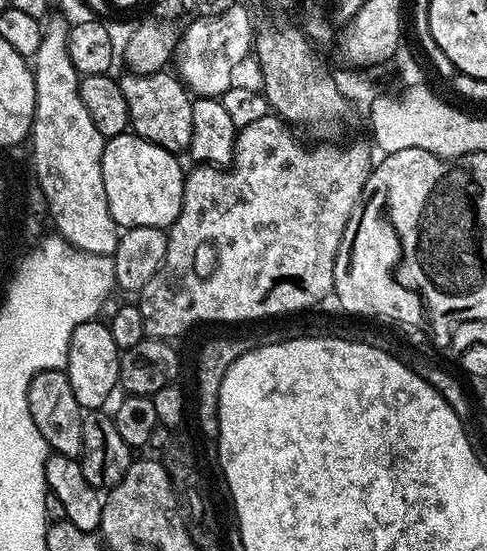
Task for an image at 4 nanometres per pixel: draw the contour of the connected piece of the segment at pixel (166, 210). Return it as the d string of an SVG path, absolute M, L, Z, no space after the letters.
M126 132L124 134L116 134L113 138L106 141L103 148L103 160L101 161L101 167L103 168L103 188L107 192L107 204L109 205L109 214L116 220L118 227L128 228L132 226L158 226L162 228L168 228L173 225L173 222L179 216L181 211L181 197L183 196L183 188L185 187L185 174L181 166L177 163L179 160L176 153L169 153L161 147L157 147L155 143L151 143L146 139L140 137L140 135L134 132Z

